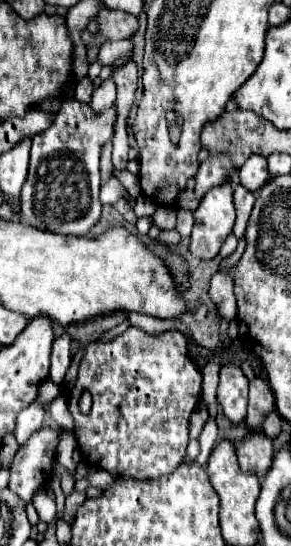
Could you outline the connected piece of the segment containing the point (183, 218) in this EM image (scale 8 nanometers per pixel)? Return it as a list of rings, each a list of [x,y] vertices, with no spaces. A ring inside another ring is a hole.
[[[180,209],[178,211],[178,223],[176,223],[176,231],[186,239],[190,237],[190,231],[192,231],[192,225],[194,225],[194,217],[192,217],[192,211],[184,211]]]

